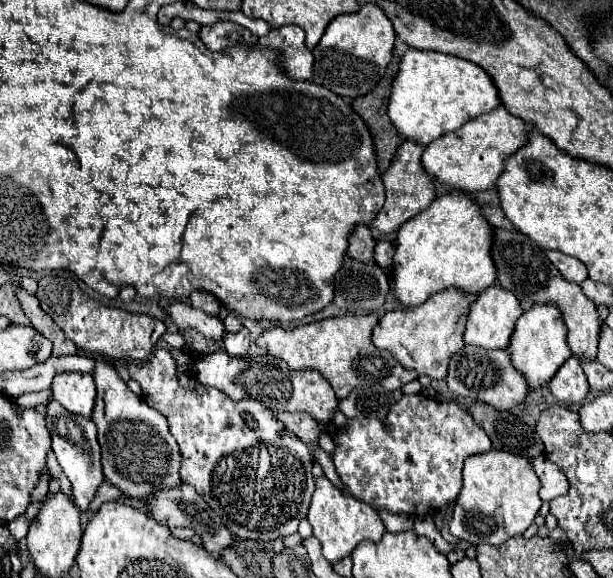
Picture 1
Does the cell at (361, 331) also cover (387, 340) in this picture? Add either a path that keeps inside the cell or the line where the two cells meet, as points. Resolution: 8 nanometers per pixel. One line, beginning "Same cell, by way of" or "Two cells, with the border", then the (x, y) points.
Two cells, with the border (380, 318), (378, 325), (372, 332), (373, 345), (377, 349), (388, 351), (401, 364), (401, 367), (416, 371), (418, 376)

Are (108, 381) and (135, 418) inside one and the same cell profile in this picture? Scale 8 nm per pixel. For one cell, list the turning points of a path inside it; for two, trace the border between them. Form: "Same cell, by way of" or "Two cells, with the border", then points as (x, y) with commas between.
Same cell, by way of (120, 393)

